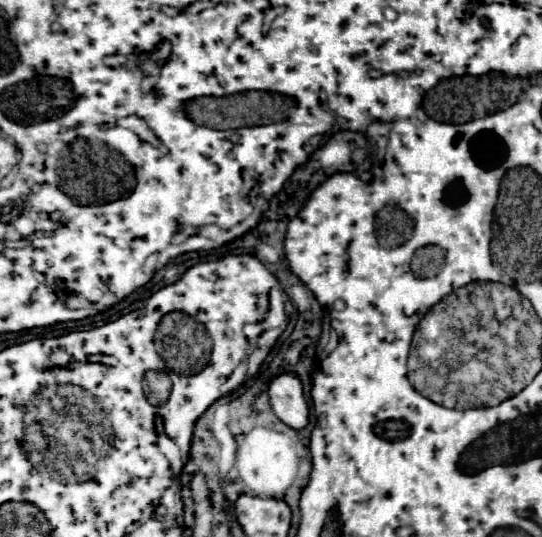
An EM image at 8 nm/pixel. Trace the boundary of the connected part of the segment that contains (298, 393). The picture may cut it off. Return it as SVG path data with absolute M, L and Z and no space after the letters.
M283 372L269 384L269 404L275 416L291 428L309 424L309 406L303 396L303 384L295 372Z

